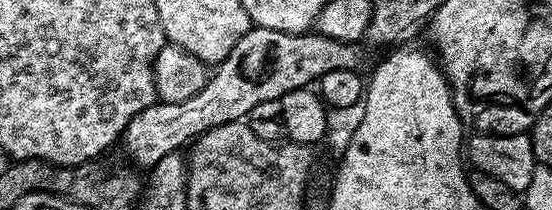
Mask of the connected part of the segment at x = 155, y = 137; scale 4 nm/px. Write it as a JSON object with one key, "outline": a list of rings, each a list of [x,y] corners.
{"outline":[[[252,25],[237,40],[233,52],[214,67],[205,88],[181,104],[156,102],[137,112],[121,135],[121,146],[139,166],[150,168],[167,154],[182,151],[205,132],[221,124],[246,119],[253,107],[265,100],[282,100],[286,94],[318,83],[325,72],[337,72],[337,68],[359,70],[363,62],[362,45],[333,40],[318,32],[290,34],[273,28]]]}

